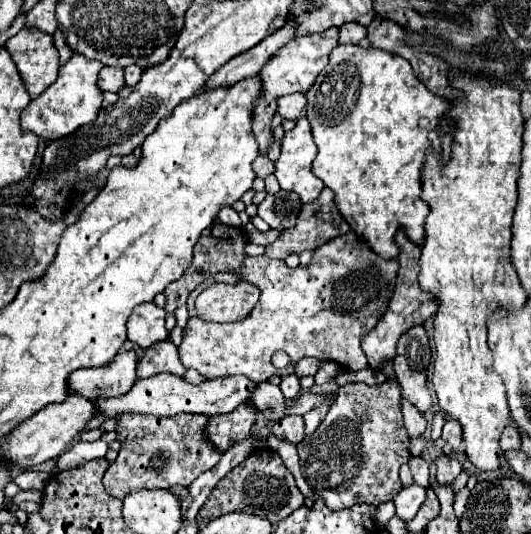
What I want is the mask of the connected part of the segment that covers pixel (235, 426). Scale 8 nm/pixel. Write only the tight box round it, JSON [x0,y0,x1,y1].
[205,403,257,451]

